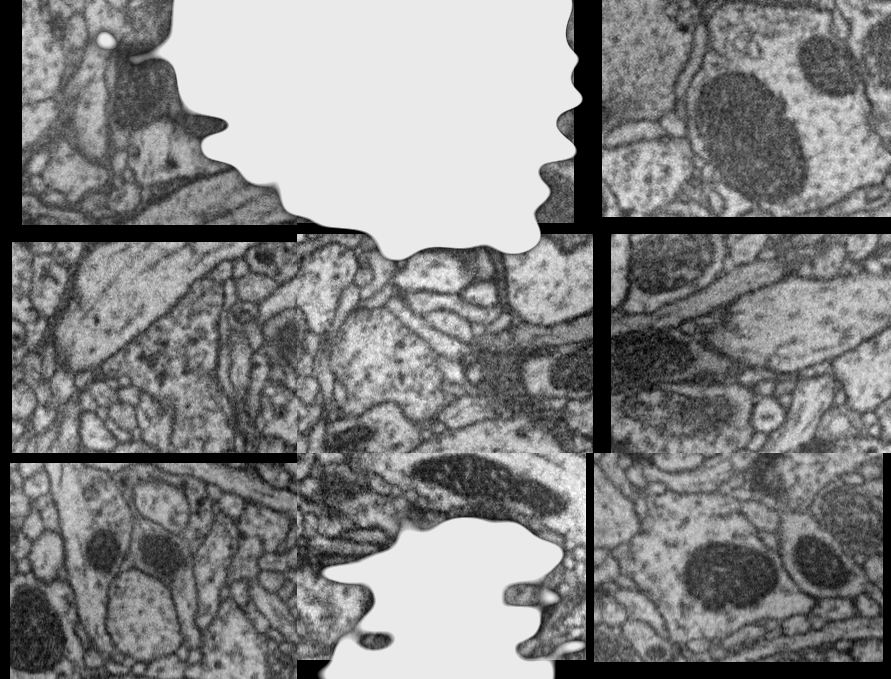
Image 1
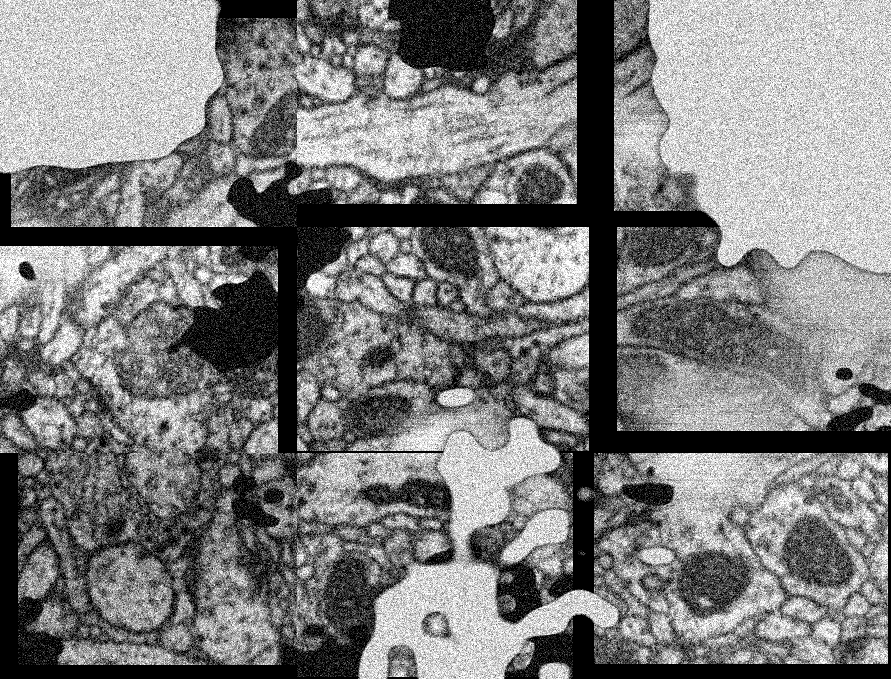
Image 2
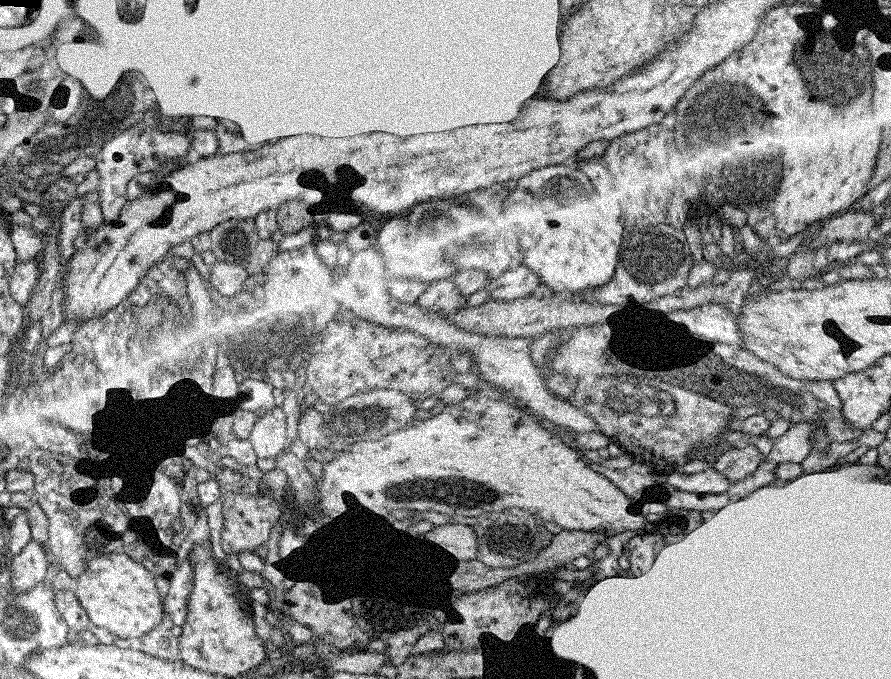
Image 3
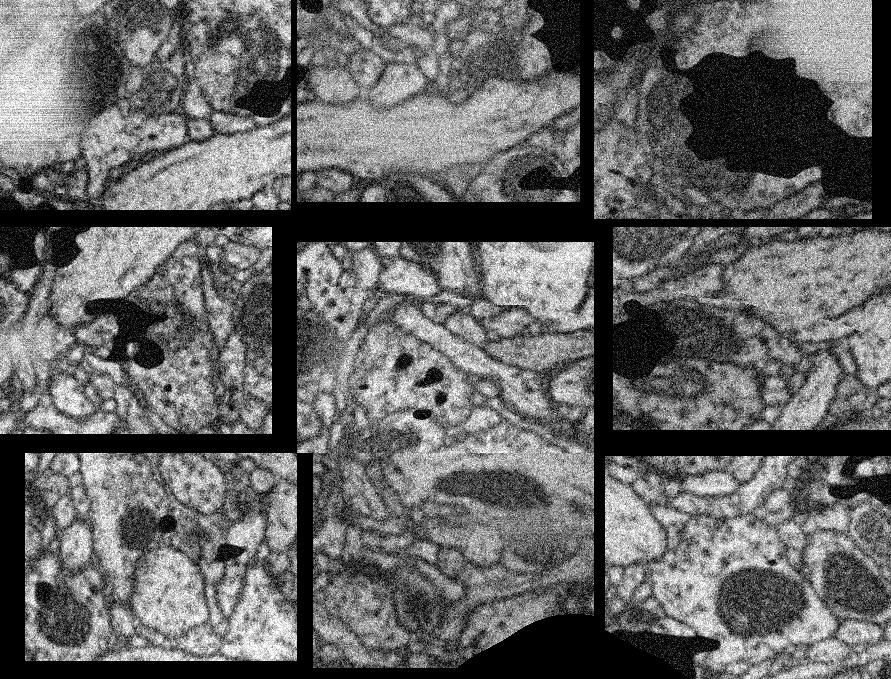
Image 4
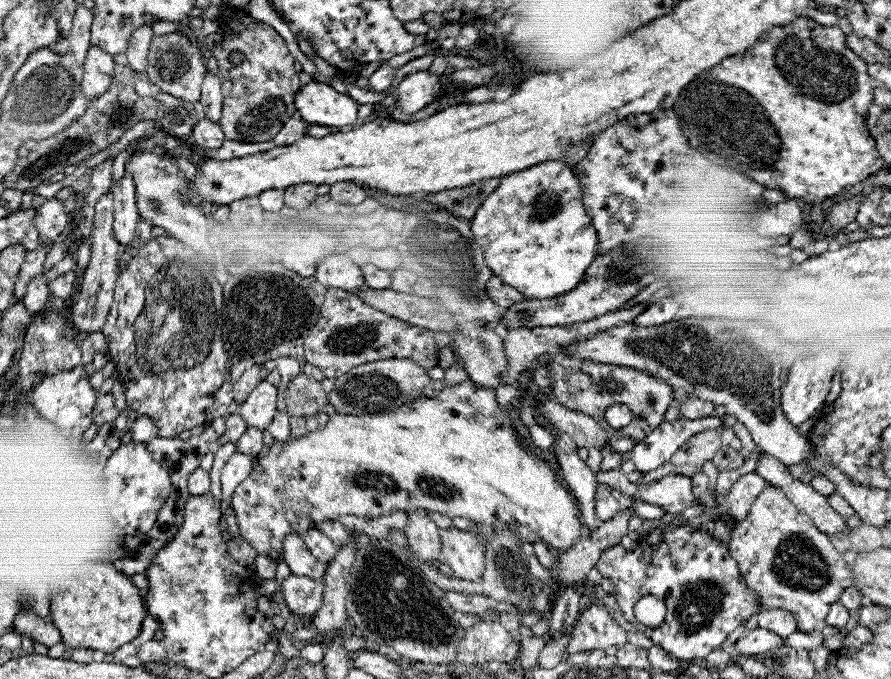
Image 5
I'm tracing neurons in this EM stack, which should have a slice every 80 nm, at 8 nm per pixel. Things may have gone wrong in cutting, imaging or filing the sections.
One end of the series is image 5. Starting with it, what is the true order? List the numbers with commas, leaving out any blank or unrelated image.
5, 2, 3, 4, 1

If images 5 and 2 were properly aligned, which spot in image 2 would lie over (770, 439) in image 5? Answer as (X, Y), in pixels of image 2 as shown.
(806, 413)

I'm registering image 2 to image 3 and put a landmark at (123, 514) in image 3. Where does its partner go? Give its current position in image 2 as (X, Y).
(141, 501)

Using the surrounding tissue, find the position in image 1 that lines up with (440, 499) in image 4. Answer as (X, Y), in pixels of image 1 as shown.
(397, 488)

